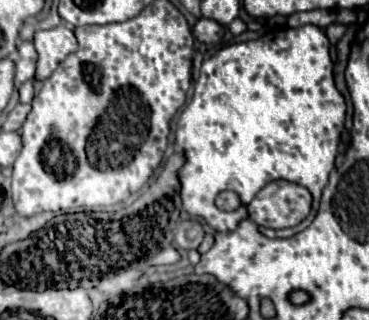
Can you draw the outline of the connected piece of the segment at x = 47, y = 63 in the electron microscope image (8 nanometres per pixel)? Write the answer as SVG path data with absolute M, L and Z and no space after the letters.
M60 25L48 31L36 31L34 45L38 51L38 67L36 67L36 79L48 79L54 69L78 49L78 41L74 37L74 31Z

